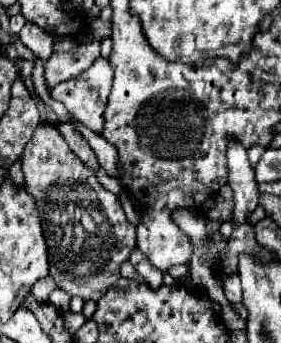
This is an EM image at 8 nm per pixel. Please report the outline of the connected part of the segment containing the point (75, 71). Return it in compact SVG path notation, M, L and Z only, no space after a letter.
M98 40L90 44L78 44L70 52L54 52L52 58L46 62L46 72L44 72L48 88L54 88L58 82L64 82L88 70L98 56L100 56Z

